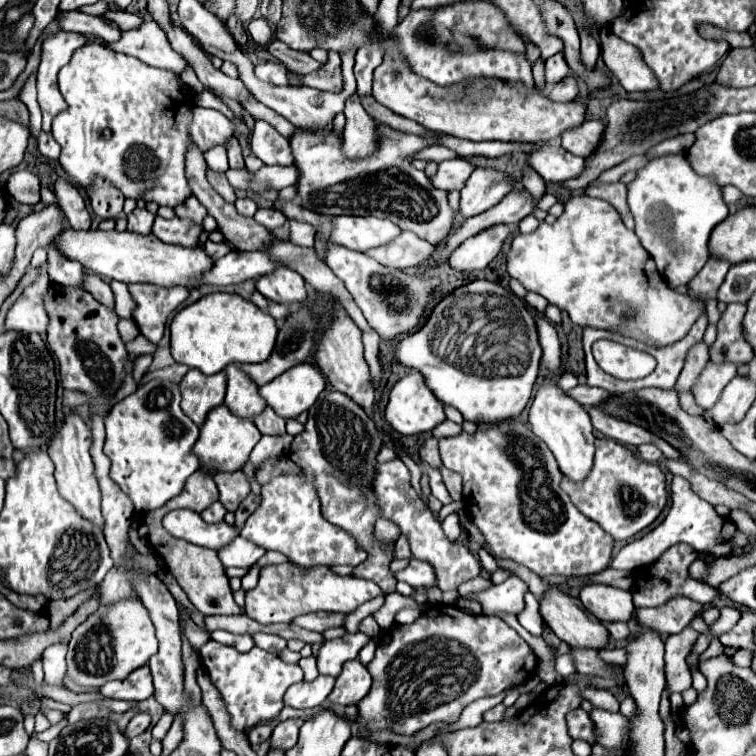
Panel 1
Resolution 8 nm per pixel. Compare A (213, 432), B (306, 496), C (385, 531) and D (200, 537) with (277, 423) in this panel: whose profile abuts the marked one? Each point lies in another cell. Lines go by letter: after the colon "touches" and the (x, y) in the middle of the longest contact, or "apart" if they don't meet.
A: touches (256, 426)
B: apart
C: apart
D: apart

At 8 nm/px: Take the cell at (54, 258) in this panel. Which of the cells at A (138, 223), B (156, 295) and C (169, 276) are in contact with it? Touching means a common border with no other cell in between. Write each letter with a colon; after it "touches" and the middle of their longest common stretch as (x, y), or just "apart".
A: apart
B: apart
C: touches (68, 258)

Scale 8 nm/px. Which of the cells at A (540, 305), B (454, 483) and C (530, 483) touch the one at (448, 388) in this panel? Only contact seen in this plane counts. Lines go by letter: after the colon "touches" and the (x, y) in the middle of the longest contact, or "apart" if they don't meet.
A: touches (529, 306)
B: apart
C: touches (496, 421)

